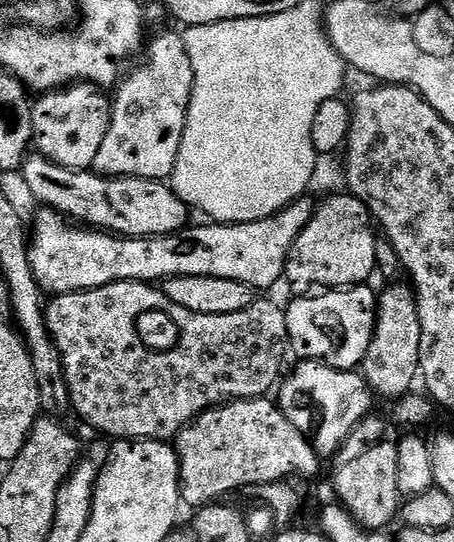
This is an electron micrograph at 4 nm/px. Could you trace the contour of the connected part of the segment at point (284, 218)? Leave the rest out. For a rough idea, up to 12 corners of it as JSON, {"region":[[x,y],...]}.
{"region":[[299,199],[263,221],[135,239],[43,208],[28,237],[47,294],[117,281],[286,276],[314,217]]}

